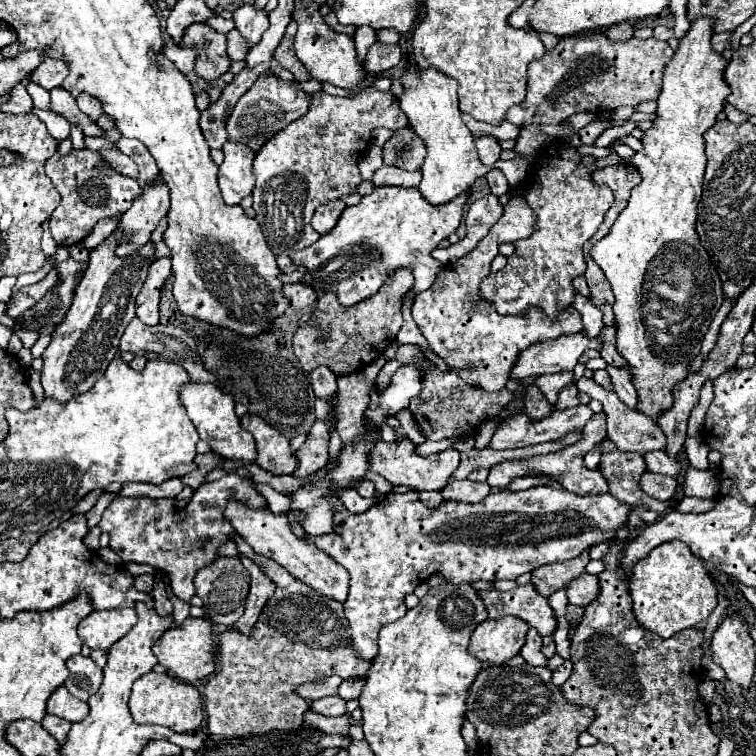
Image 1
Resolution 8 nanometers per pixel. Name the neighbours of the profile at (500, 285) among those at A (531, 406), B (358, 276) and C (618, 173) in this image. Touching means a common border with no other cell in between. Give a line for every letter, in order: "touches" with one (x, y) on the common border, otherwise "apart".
A: apart
B: apart
C: touches (609, 187)

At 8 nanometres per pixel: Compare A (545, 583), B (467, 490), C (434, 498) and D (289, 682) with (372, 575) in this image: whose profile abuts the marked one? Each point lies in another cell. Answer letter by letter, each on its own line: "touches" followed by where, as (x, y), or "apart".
A: touches (559, 561)
B: touches (469, 503)
C: touches (426, 505)
D: touches (351, 636)

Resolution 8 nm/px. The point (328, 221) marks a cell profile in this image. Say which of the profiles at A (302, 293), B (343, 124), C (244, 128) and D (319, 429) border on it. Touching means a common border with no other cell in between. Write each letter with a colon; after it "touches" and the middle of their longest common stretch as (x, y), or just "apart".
A: apart
B: touches (315, 210)
C: apart
D: apart

